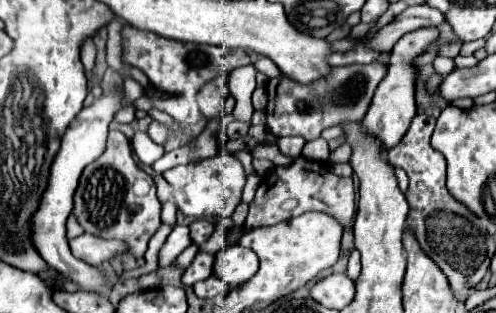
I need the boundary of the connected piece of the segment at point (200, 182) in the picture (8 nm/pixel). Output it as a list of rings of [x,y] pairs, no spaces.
[[[215,155],[211,159],[203,159],[195,165],[193,169],[193,177],[191,181],[179,189],[175,193],[175,201],[177,207],[195,219],[211,219],[211,217],[231,217],[235,207],[241,203],[242,191],[246,183],[246,174],[244,174],[243,165],[241,161],[233,155]]]

